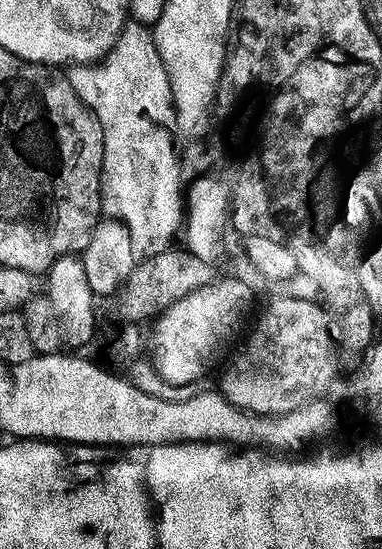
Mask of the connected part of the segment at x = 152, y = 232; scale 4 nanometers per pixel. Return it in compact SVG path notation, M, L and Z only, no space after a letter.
M126 21L119 32L119 40L115 40L106 58L84 66L68 67L67 77L71 88L75 88L77 95L89 105L103 128L105 169L102 211L128 227L133 249L142 259L168 250L174 245L173 237L182 233L183 223L186 221L187 181L181 175L183 154L175 133L178 129L177 106L173 102L171 80L167 76L167 68L163 68L163 60L159 56L152 29L144 22Z

